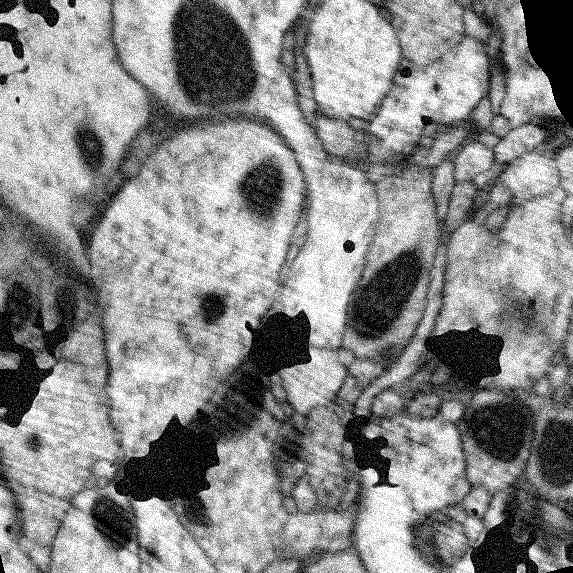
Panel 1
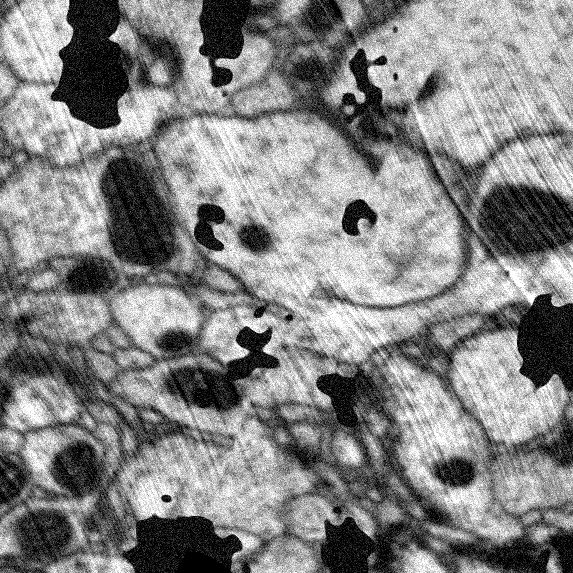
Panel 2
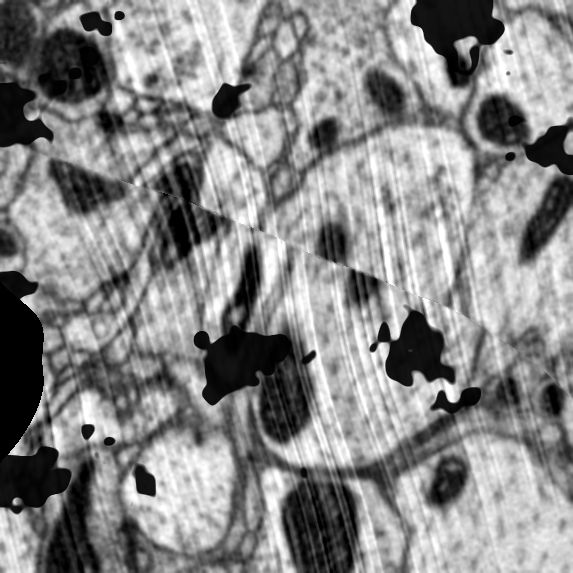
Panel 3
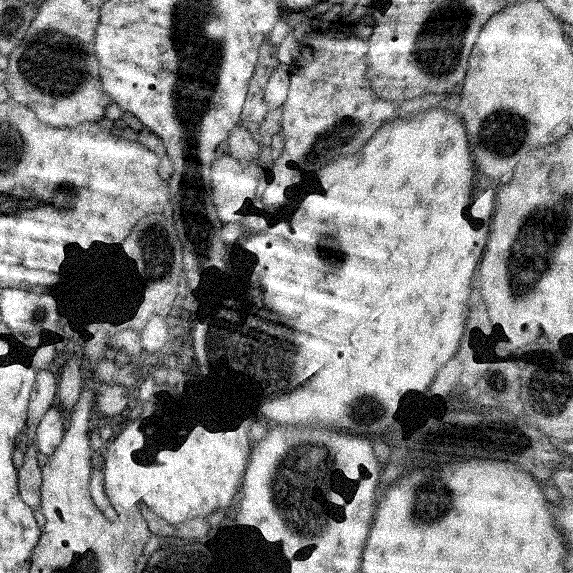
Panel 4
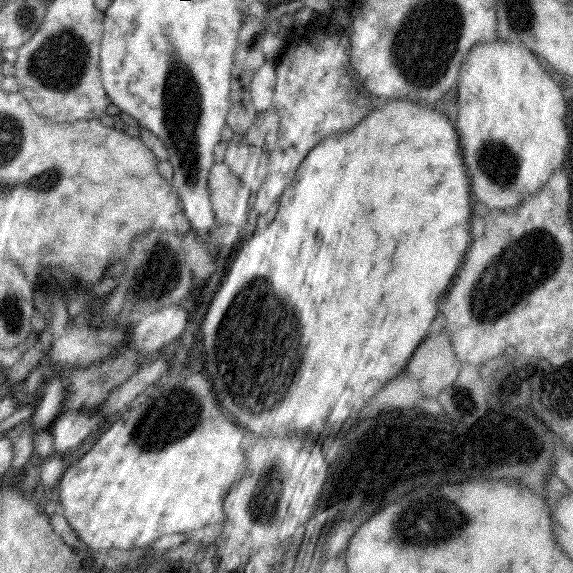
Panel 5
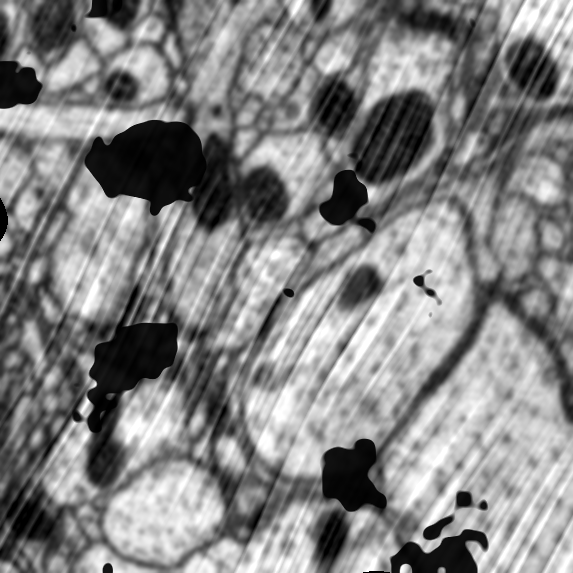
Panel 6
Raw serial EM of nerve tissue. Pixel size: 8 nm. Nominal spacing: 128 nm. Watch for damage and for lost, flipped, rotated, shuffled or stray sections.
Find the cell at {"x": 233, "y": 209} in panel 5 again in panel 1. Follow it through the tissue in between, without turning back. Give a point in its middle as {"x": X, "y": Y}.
{"x": 309, "y": 375}

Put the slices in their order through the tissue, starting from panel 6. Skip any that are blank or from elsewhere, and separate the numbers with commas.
6, 2, 1, 3, 4, 5

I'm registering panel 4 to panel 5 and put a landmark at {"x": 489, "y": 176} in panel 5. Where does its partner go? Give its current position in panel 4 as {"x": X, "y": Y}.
{"x": 494, "y": 156}

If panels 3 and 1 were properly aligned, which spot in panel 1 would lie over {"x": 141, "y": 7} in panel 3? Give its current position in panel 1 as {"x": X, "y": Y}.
{"x": 450, "y": 501}

